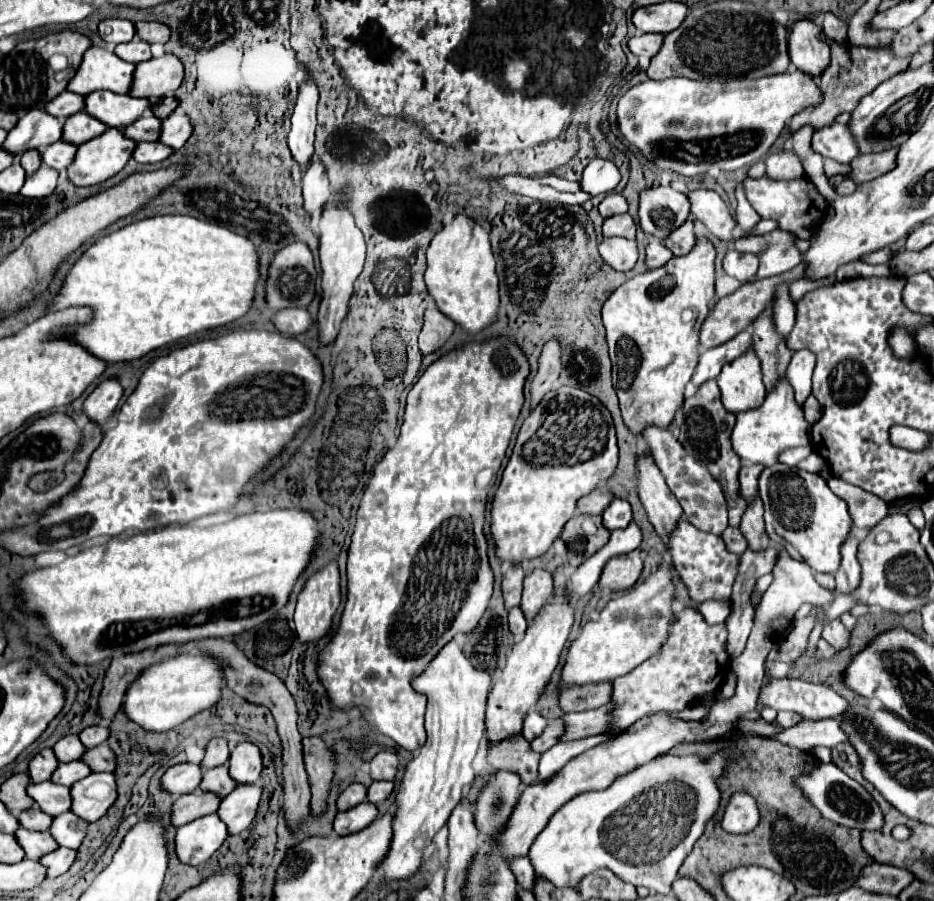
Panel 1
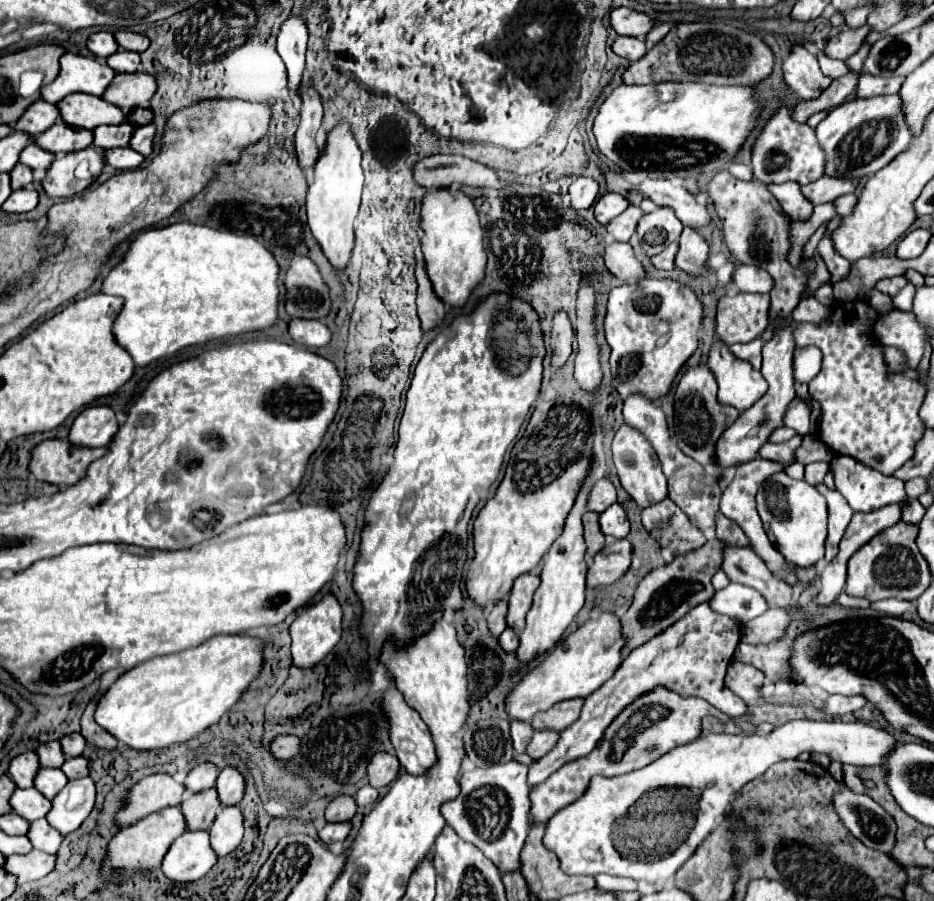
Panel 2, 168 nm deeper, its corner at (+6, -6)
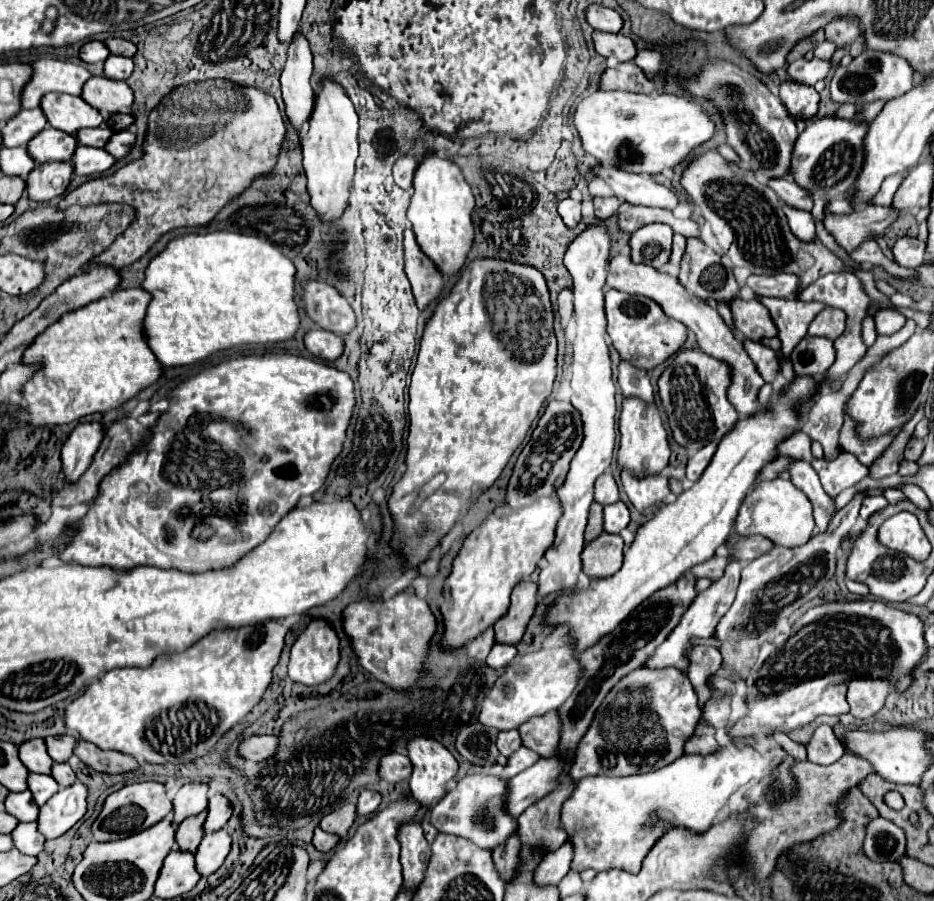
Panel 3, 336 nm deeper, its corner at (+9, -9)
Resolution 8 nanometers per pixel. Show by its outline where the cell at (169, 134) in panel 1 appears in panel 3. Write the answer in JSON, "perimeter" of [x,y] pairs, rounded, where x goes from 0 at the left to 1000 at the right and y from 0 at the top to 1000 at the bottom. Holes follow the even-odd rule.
{"perimeter":[[[126,145],[122,148],[122,154],[118,154],[118,159],[111,165],[128,176],[141,168],[143,159],[146,159],[146,150],[141,145]]]}

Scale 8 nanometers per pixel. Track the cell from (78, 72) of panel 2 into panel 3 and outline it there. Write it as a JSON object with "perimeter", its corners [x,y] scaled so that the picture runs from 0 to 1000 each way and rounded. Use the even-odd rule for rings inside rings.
{"perimeter":[[[45,63],[34,72],[36,88],[32,88],[24,101],[24,121],[43,119],[43,110],[54,101],[86,105],[90,92],[99,85],[99,81],[88,72],[58,63]]]}

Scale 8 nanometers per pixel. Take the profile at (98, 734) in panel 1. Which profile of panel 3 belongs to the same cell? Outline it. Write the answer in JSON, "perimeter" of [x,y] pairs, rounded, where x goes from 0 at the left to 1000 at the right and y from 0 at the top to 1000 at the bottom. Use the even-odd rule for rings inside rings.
{"perimeter":[[[64,816],[64,818],[49,818],[49,829],[51,836],[58,845],[73,845],[75,838],[79,836],[81,820],[77,816]]]}

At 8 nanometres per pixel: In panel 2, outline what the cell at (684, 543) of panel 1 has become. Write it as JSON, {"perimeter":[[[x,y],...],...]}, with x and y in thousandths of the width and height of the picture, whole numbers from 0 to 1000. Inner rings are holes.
{"perimeter":[[[716,550],[688,566],[688,584],[706,599],[708,606],[725,610],[725,615],[744,610],[757,602],[751,588],[729,570]]]}

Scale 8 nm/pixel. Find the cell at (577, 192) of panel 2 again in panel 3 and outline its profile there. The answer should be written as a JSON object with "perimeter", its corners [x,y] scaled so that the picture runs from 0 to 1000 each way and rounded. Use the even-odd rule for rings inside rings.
{"perimeter":[[[606,219],[597,225],[597,236],[602,241],[602,245],[608,250],[608,252],[617,252],[619,245],[621,245],[621,228],[623,223],[619,219]]]}

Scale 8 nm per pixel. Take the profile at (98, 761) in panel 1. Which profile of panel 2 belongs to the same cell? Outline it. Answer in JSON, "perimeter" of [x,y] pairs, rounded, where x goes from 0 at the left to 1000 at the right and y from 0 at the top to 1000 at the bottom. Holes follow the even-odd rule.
{"perimeter":[[[82,839],[82,841],[72,841],[70,848],[65,850],[65,855],[70,857],[70,861],[74,866],[82,866],[82,863],[89,863],[89,861],[95,861],[95,855],[93,855],[93,844],[89,839]]]}

